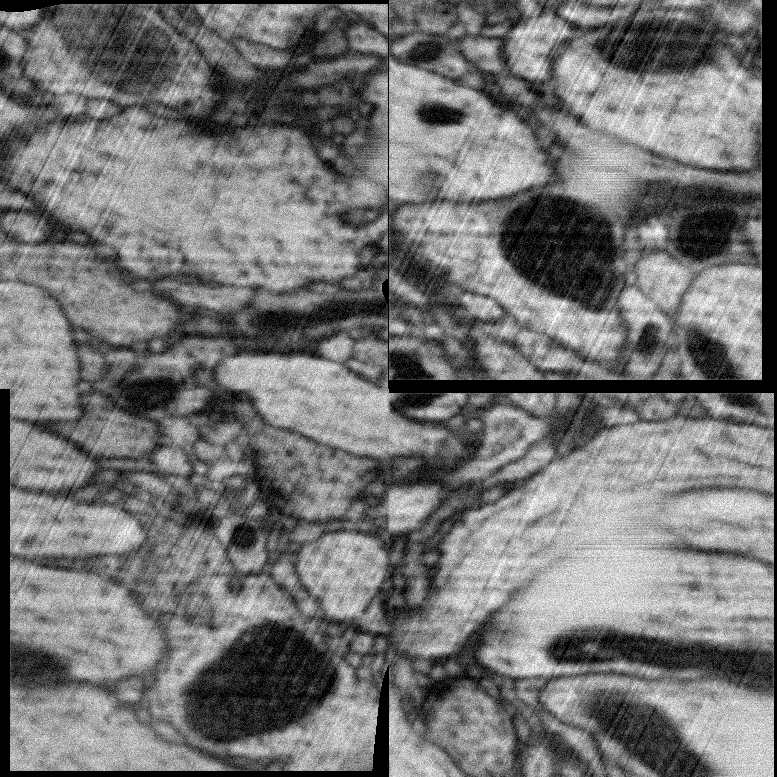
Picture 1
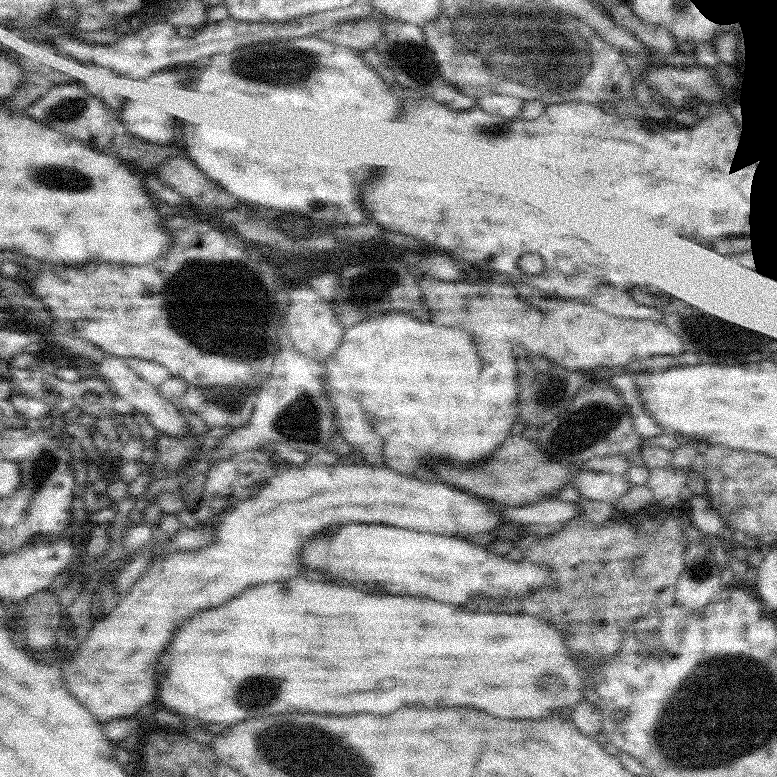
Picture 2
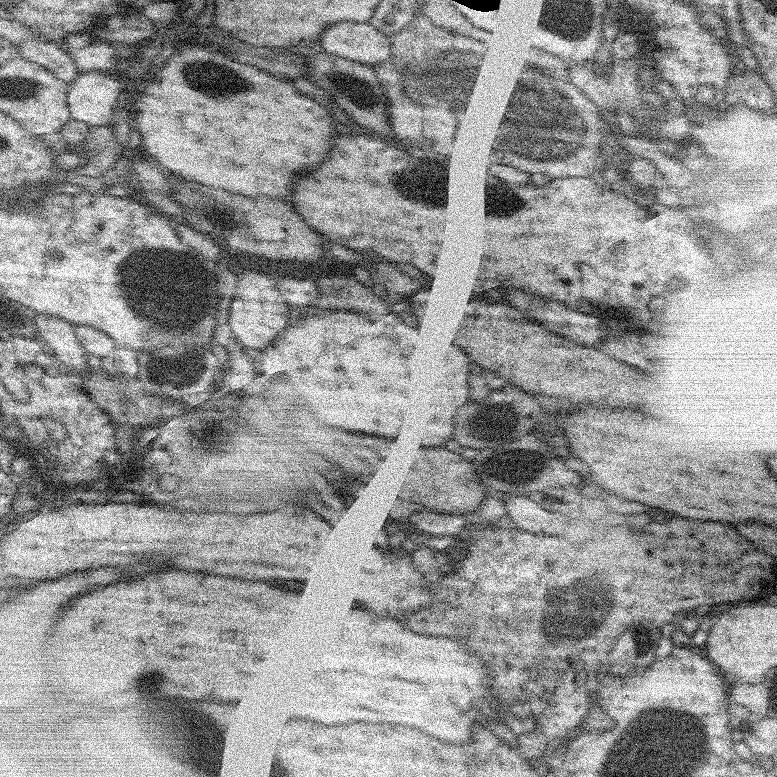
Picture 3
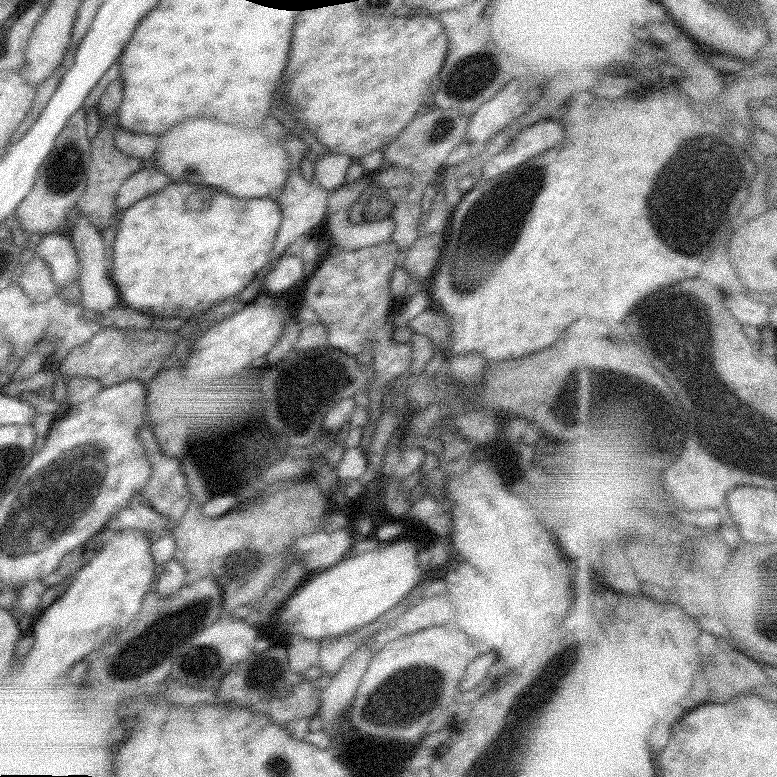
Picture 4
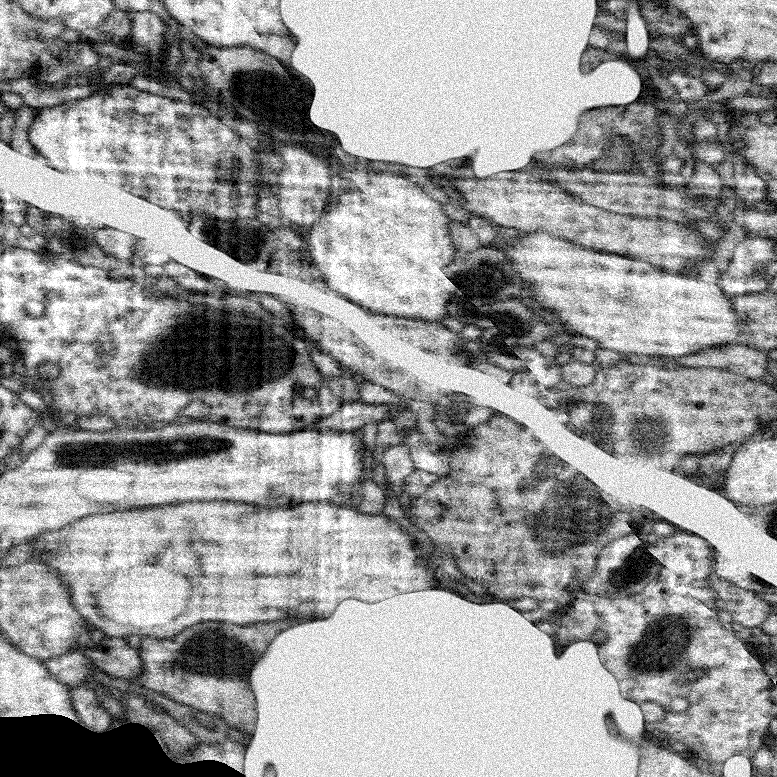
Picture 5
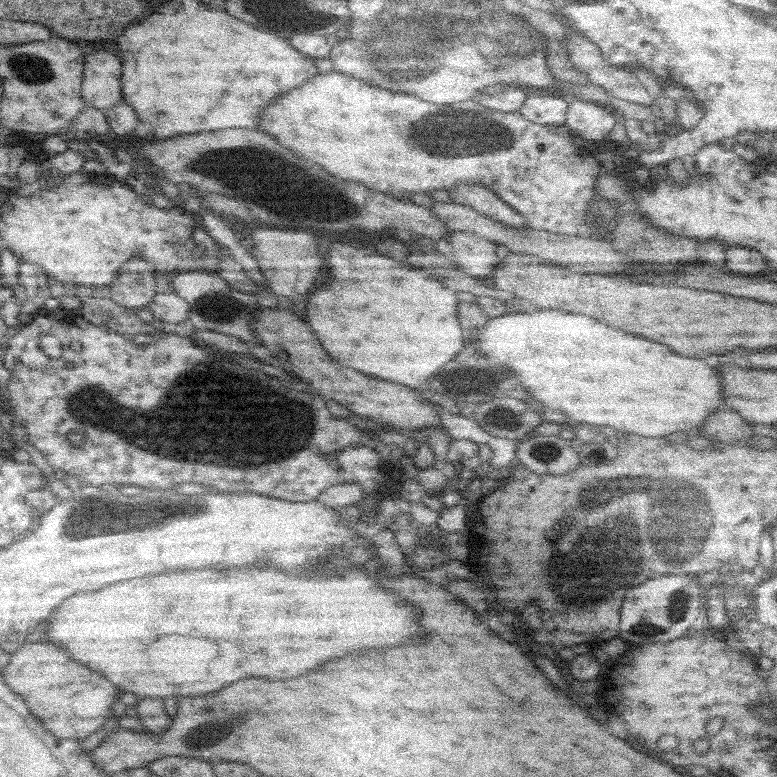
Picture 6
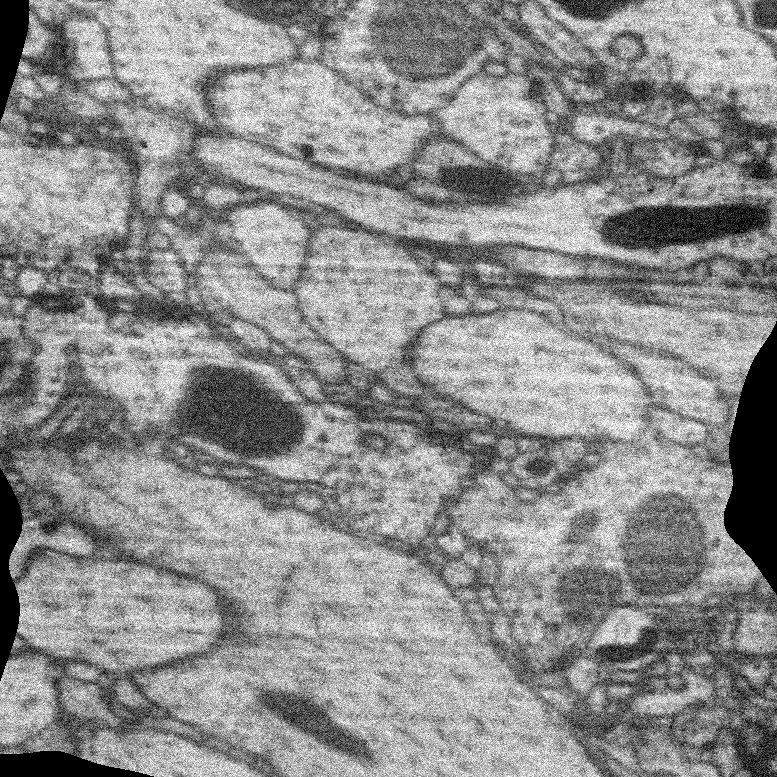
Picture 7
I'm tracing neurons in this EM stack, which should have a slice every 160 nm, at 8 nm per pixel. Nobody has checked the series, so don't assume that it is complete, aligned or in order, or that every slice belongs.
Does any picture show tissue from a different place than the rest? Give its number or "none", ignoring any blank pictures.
4

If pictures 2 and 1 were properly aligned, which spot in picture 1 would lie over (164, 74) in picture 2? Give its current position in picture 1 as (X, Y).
(505, 27)

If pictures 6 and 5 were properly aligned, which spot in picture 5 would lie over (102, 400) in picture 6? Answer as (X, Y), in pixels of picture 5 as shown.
(75, 330)

